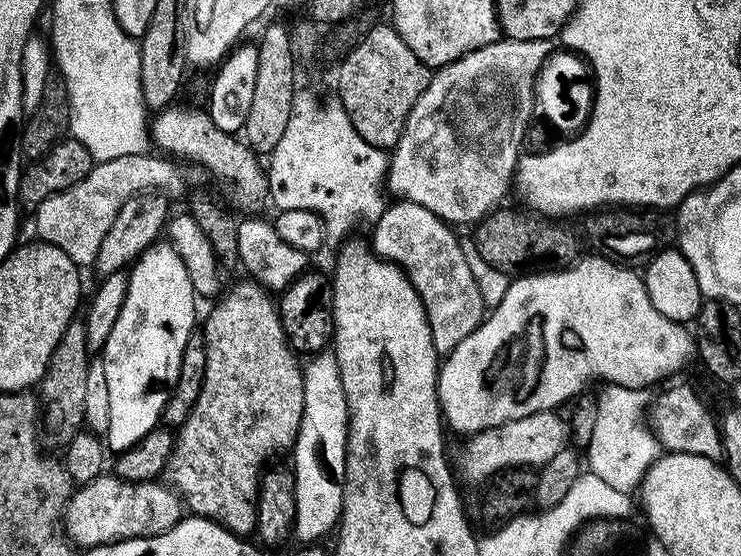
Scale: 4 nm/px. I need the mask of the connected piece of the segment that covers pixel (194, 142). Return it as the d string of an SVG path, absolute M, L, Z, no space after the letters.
M169 106L159 109L150 120L150 140L161 153L172 158L193 160L208 172L213 172L222 183L228 184L232 196L244 214L252 214L269 199L268 174L261 157L248 147L243 139L231 132L218 130L207 111L200 108L176 108Z

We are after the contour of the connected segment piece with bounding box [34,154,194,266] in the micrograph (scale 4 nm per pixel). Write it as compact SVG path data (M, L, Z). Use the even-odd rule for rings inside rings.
M130 154L126 158L110 158L110 162L93 163L90 174L86 174L82 182L46 198L46 202L35 208L36 232L40 235L37 237L45 244L58 246L58 250L62 250L62 254L77 266L95 265L98 246L102 246L106 230L110 230L114 218L118 218L118 210L126 206L130 197L153 190L161 191L170 200L187 194L193 176L179 165L179 161L160 154L152 155Z

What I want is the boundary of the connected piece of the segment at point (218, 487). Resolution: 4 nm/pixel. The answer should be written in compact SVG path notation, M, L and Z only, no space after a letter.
M244 278L241 284L236 284L232 289L225 291L223 295L215 301L216 304L208 312L208 317L204 320L202 331L206 350L232 350L232 394L210 394L206 390L201 390L198 394L198 402L194 402L194 410L190 410L190 418L175 433L176 444L172 448L172 456L168 460L166 469L166 480L175 491L180 493L180 499L186 505L189 513L204 516L207 520L213 520L216 524L222 525L226 530L230 530L236 536L248 538L257 531L256 529L256 505L259 498L261 475L265 471L264 460L271 458L275 452L284 452L293 447L296 443L296 435L302 422L304 413L304 368L299 364L297 353L293 352L288 344L286 334L282 330L282 322L277 305L267 288L257 284L251 278Z

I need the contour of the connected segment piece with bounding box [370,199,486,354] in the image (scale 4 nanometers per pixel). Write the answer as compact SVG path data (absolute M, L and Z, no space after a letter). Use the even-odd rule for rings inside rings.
M405 199L389 203L382 218L370 232L372 233L372 240L370 239L372 251L381 260L397 264L408 275L408 281L412 283L414 290L418 290L422 298L422 306L426 310L426 318L430 322L430 334L434 338L434 346L440 354L453 352L458 342L462 342L462 338L469 336L483 322L486 315L484 296L480 293L480 284L476 281L475 274L472 273L472 264L468 261L459 238L452 232L455 231L430 210L426 210L426 206L418 206Z

